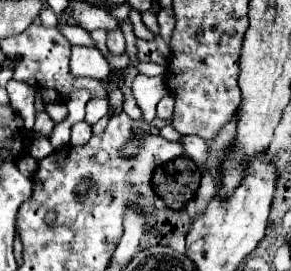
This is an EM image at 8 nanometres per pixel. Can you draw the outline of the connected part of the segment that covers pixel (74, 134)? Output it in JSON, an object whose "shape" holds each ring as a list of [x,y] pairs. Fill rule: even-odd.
{"shape":[[[86,121],[77,122],[71,128],[70,145],[85,145],[93,135],[93,127]]]}

